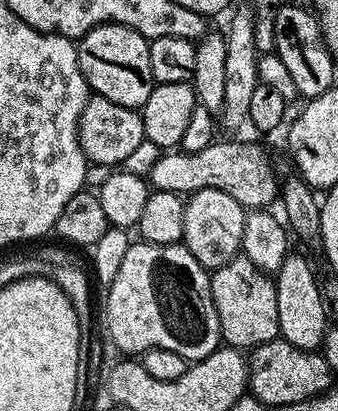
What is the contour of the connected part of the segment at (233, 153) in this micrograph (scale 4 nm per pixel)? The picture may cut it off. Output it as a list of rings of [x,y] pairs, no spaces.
[[[224,140],[214,142],[206,146],[206,150],[197,152],[186,152],[183,150],[165,151],[155,162],[150,173],[150,184],[158,192],[178,192],[181,194],[191,194],[198,190],[222,190],[222,194],[230,194],[234,202],[238,202],[246,210],[264,210],[268,204],[277,199],[278,180],[272,177],[272,168],[268,165],[268,160],[264,157],[264,152],[256,144],[239,144],[236,140]]]

